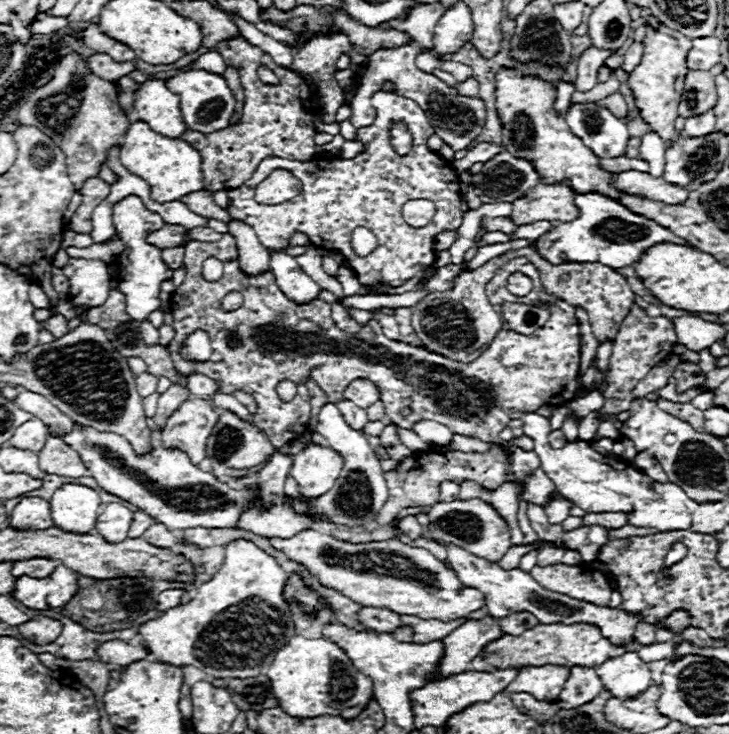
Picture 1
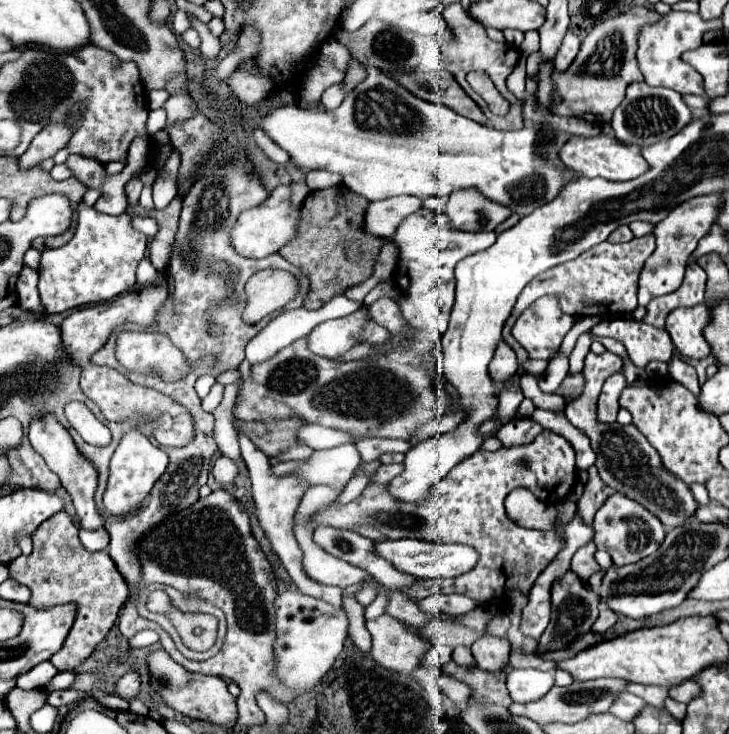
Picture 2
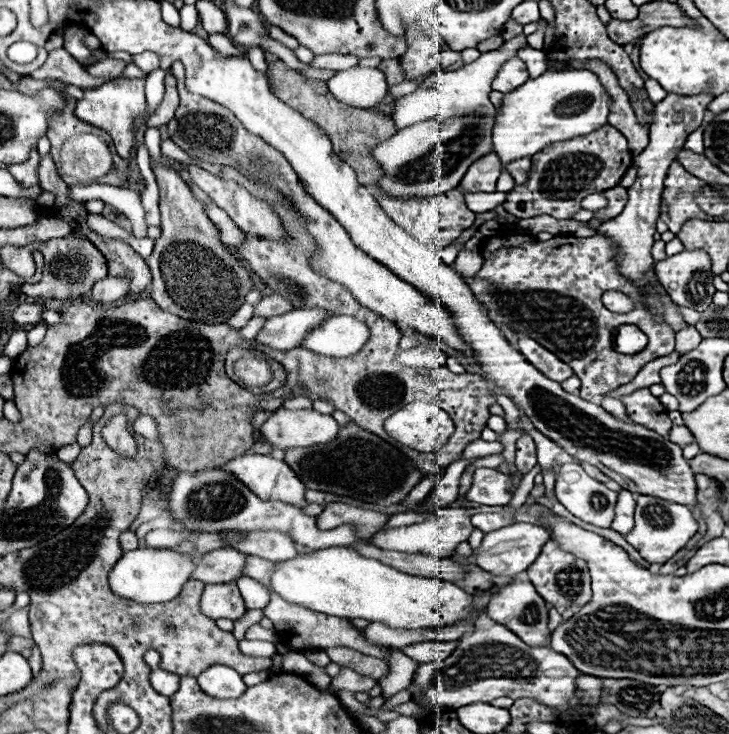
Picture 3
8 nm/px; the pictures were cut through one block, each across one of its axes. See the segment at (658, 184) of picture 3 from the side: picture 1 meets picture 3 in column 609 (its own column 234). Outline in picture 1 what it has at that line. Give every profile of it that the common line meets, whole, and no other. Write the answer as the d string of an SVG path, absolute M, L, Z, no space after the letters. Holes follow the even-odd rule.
M232 220L232 222L228 222L228 232L234 236L234 240L238 244L238 262L246 274L256 276L256 274L268 270L270 250L260 244L258 236L254 234L254 230L248 224L244 224L240 220Z

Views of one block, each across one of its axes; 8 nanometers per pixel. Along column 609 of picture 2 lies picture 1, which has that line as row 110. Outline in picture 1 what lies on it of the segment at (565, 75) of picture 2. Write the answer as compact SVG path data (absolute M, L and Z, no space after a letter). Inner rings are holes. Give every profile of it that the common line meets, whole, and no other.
M76 52L66 54L54 72L54 78L30 94L28 102L18 110L18 122L36 126L62 148L76 190L80 190L88 178L98 176L100 166L108 158L108 150L114 144L122 144L122 136L130 126L130 120L118 106L116 86L94 76L86 68L86 60Z

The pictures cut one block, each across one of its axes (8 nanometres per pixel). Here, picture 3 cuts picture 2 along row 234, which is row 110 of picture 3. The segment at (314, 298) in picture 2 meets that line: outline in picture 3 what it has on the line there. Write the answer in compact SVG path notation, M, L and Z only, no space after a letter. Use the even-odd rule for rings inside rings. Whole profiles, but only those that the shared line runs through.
M266 52L266 62L268 62L268 76L270 76L272 92L280 100L284 100L288 106L298 110L304 118L318 124L330 136L334 152L340 154L340 158L356 170L358 182L362 186L376 184L376 180L382 178L382 170L378 168L376 160L372 158L372 150L376 144L380 144L382 140L388 140L390 136L394 136L398 132L392 118L370 112L370 110L360 110L360 108L350 108L350 106L340 104L330 94L326 82L310 80L310 78L302 76L300 72L292 72L290 68L284 68L284 64L280 64L280 60L276 60L276 56L272 56L270 52Z

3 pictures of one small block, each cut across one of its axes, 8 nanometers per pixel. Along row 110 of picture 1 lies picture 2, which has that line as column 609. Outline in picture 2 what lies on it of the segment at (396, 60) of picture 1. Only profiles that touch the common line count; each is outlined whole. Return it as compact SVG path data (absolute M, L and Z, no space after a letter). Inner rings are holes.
M588 352L586 360L584 360L584 376L586 376L584 392L578 400L566 404L564 412L566 412L566 418L590 438L590 446L598 456L596 468L598 468L600 478L616 492L622 492L628 498L640 502L658 520L662 520L662 524L672 528L672 526L682 524L686 518L692 518L696 514L698 502L694 500L688 484L680 482L672 472L664 470L660 456L656 454L656 450L652 450L650 442L638 432L638 428L634 424L630 424L630 426L602 424L596 418L596 402L598 402L598 394L602 390L602 384L608 376L620 372L620 368L622 368L622 360L616 354L612 354L612 352L604 352L604 354Z

